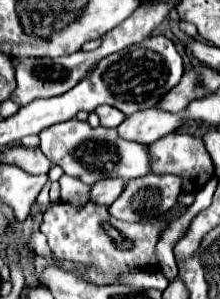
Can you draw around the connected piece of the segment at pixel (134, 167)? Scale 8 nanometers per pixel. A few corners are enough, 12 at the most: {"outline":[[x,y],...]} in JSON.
{"outline":[[72,118],[40,150],[84,184],[150,174],[146,146]]}

